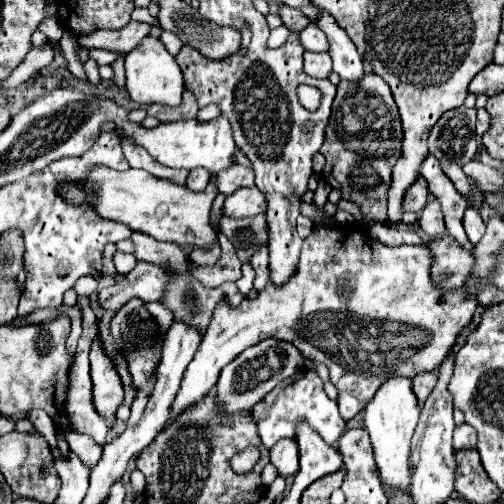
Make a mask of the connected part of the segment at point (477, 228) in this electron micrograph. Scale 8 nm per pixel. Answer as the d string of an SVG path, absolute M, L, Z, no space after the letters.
M466 209L466 215L464 215L464 229L466 229L466 235L470 239L472 245L476 245L482 235L484 235L484 221L480 217L480 213L476 213L474 209Z

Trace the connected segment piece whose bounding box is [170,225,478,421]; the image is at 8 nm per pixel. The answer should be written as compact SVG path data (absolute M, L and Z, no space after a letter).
M336 225L334 229L314 227L310 237L304 239L300 269L284 289L276 289L272 283L268 283L256 299L242 301L238 309L230 305L218 305L212 323L184 373L180 393L172 405L170 421L188 409L188 405L200 401L212 389L212 385L216 385L224 365L228 365L240 351L268 337L292 341L292 345L296 345L304 357L322 361L328 367L330 381L338 389L338 407L344 421L354 419L388 379L414 379L420 373L438 369L462 327L470 323L478 301L474 297L466 297L464 289L458 289L456 293L440 293L432 285L428 271L430 265L432 257L426 245L386 247L362 229L346 231L342 225Z

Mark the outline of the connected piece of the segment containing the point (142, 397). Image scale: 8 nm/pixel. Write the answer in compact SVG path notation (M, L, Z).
M138 391L138 395L136 395L136 399L134 399L134 403L132 403L132 415L130 415L130 421L128 421L128 425L134 425L140 417L142 417L142 411L144 411L144 407L146 407L146 403L148 403L148 397L150 397L150 393L146 393L146 391Z

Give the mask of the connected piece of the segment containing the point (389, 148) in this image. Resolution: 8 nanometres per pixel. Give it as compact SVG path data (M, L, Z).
M374 73L366 75L360 85L340 81L334 97L332 115L326 127L320 153L326 157L326 173L332 185L340 189L342 199L358 203L364 215L386 221L386 193L392 181L392 167L400 157L402 129L398 109L386 81Z

